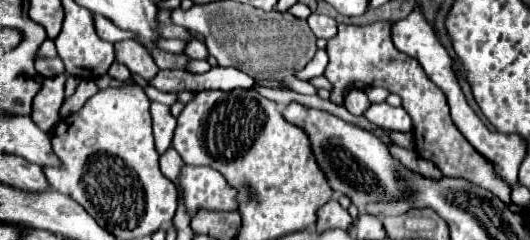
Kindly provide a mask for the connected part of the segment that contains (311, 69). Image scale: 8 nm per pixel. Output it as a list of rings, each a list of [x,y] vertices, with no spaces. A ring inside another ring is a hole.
[[[317,50],[317,54],[313,56],[313,60],[301,72],[297,72],[297,78],[299,80],[309,80],[313,76],[323,74],[325,68],[327,68],[327,52],[325,50]]]

